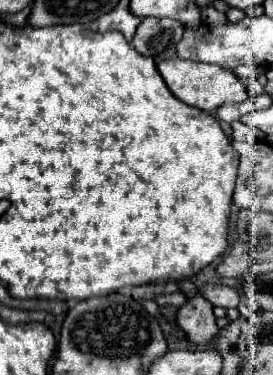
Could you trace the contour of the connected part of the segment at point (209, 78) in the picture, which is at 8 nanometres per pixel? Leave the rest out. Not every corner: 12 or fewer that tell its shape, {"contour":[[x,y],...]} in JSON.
{"contour":[[158,62],[170,92],[204,112],[250,94],[226,68]]}

